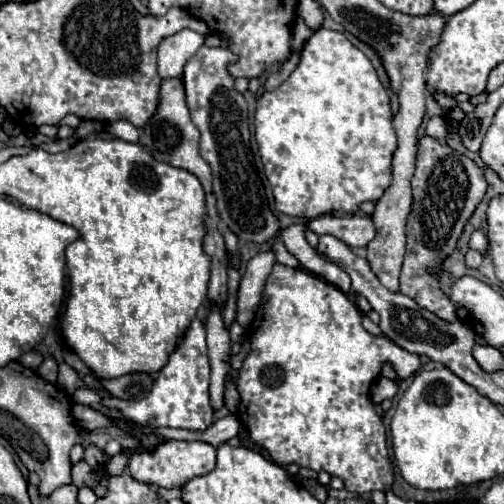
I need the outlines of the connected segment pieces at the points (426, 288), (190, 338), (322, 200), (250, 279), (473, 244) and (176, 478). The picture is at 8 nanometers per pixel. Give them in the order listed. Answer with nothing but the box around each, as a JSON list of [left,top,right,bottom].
[[400,135,486,321],[104,319,212,429],[256,29,398,219],[236,251,276,329],[470,231,488,255],[128,441,216,487]]

